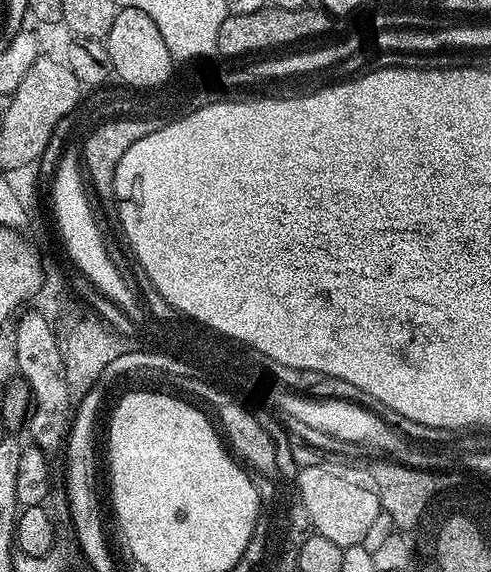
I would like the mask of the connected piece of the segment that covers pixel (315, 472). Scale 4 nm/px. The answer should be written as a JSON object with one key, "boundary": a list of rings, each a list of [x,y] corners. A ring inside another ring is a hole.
{"boundary":[[[321,463],[299,468],[296,486],[298,486],[296,496],[302,499],[304,506],[307,507],[313,531],[336,542],[336,546],[342,549],[353,544],[361,544],[365,534],[371,529],[372,522],[382,512],[378,494],[355,487],[341,471],[329,472]]]}

